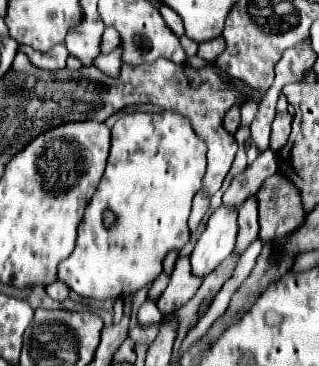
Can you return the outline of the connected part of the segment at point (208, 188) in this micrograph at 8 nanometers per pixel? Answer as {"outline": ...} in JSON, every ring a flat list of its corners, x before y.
{"outline":[[157,58,153,64,141,64,141,66,127,66,127,86,115,86,115,88,125,88,125,96,111,100,111,104,93,104,93,112,91,118,83,118,83,120,107,120,107,116,111,116,113,112,121,110,127,104,155,104,161,106,165,110,171,112,181,112,183,116,189,118,195,134,207,144,207,174,203,180,203,190,207,194,215,194,221,184,223,178,227,176,235,152,237,152,237,142,233,138,233,134,229,134,223,128,223,116,225,112,235,104,241,102,243,96,221,76,217,76,209,66,195,70,189,64,171,64,171,60,167,58]]}

